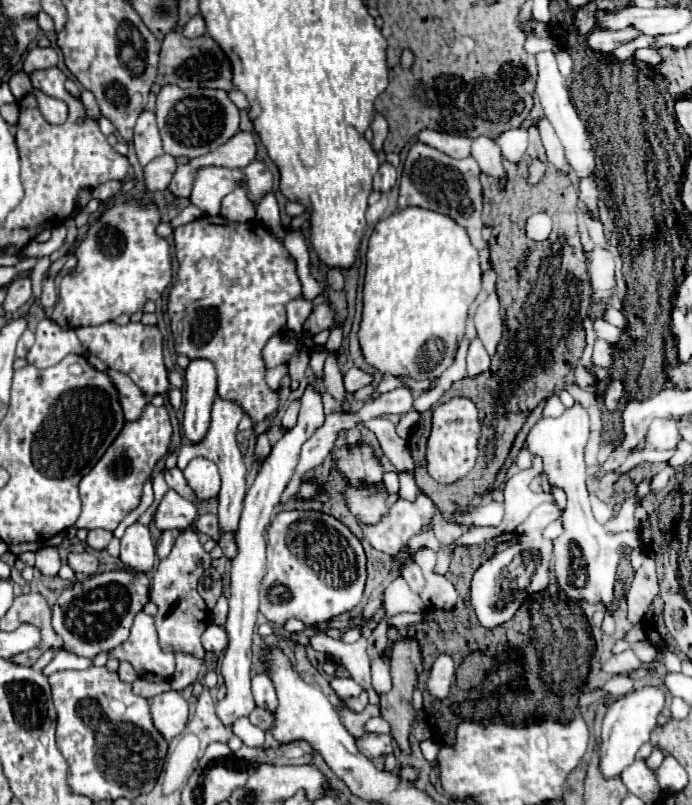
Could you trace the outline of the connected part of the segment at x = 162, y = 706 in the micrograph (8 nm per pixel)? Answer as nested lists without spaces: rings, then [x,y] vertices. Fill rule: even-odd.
[[[180,691],[160,693],[150,701],[150,713],[156,729],[164,735],[166,741],[180,735],[188,721],[188,703]]]

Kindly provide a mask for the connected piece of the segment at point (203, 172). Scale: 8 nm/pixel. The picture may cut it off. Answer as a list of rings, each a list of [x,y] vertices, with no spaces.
[[[200,169],[200,177],[196,179],[196,187],[190,193],[190,201],[206,215],[218,215],[222,199],[238,187],[246,187],[246,175],[242,169]]]

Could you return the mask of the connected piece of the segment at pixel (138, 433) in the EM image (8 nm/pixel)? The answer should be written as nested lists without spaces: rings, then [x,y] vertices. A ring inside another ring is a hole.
[[[148,403],[142,417],[138,421],[128,421],[104,453],[104,457],[94,465],[94,469],[82,477],[80,481],[80,497],[82,497],[82,513],[78,521],[64,531],[66,539],[74,539],[78,529],[108,529],[114,531],[118,523],[138,507],[142,499],[142,487],[146,479],[152,479],[152,471],[156,463],[170,453],[172,445],[172,423],[166,407],[154,407]]]

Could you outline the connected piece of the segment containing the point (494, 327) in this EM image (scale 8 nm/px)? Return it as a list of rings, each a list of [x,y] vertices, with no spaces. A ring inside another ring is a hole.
[[[492,291],[484,303],[478,305],[474,313],[474,323],[478,337],[482,339],[488,355],[496,353],[496,345],[502,339],[502,317],[500,317],[500,305],[498,295]]]

